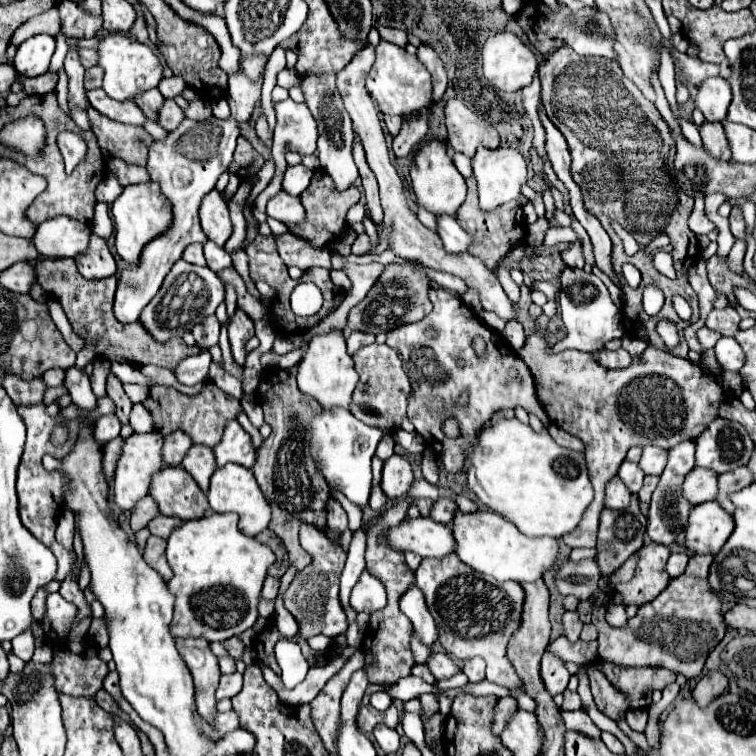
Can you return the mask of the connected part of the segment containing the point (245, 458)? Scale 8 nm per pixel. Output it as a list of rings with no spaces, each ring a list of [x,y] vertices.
[[[230,420],[226,424],[222,442],[214,448],[214,454],[218,468],[222,468],[228,462],[252,468],[256,462],[256,450],[252,446],[252,438],[248,432],[244,432],[244,428],[236,420]]]

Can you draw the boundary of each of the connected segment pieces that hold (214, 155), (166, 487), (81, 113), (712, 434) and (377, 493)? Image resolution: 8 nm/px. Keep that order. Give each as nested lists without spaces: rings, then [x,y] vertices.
[[[242,70],[230,76],[228,80],[228,104],[230,104],[230,116],[226,120],[220,118],[208,118],[202,122],[190,122],[188,118],[168,134],[166,140],[156,140],[150,146],[148,154],[148,172],[154,182],[160,184],[162,194],[172,202],[174,206],[174,224],[168,232],[152,240],[142,256],[140,264],[130,266],[128,270],[122,270],[118,274],[118,290],[114,300],[114,316],[122,324],[136,322],[140,312],[146,308],[146,304],[156,296],[156,292],[162,286],[162,280],[170,272],[176,260],[180,260],[184,248],[192,242],[208,242],[206,234],[200,228],[198,220],[198,208],[202,198],[214,190],[218,178],[222,172],[228,170],[232,162],[232,154],[236,148],[236,138],[240,136],[240,124],[248,122],[252,116],[252,110],[260,98],[262,82],[252,82]]]
[[[164,466],[154,474],[150,496],[158,502],[164,516],[176,516],[184,522],[198,520],[210,508],[206,496],[182,466]]]
[[[70,106],[70,116],[72,116],[72,120],[74,120],[74,122],[76,122],[78,126],[82,126],[82,130],[90,130],[90,122],[88,122],[88,116],[86,116],[86,110]]]
[[[716,418],[696,438],[696,466],[712,468],[718,474],[746,466],[754,452],[754,442],[738,422]]]
[[[374,486],[372,488],[372,494],[370,494],[370,508],[372,510],[380,510],[380,508],[384,508],[386,502],[388,500],[386,500],[386,494],[382,494],[382,488],[380,486]]]

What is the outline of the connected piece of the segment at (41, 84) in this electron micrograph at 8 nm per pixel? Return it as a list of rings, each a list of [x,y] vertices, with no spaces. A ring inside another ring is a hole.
[[[46,72],[38,78],[28,78],[28,76],[20,76],[18,80],[22,84],[22,90],[30,96],[30,94],[48,94],[54,92],[56,82],[58,82],[58,74],[56,72]]]

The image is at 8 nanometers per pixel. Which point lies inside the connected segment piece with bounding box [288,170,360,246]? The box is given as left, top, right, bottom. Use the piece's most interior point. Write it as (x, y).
(326, 207)

